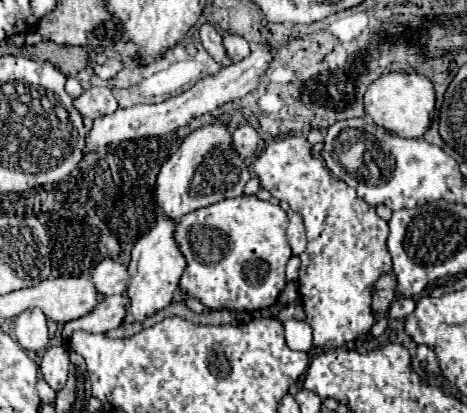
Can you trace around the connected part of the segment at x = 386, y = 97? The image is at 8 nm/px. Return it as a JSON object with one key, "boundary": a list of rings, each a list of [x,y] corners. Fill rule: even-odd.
{"boundary":[[[388,73],[378,77],[364,93],[364,111],[380,127],[396,133],[398,137],[422,137],[430,127],[430,115],[434,113],[436,91],[430,79],[416,73]]]}

